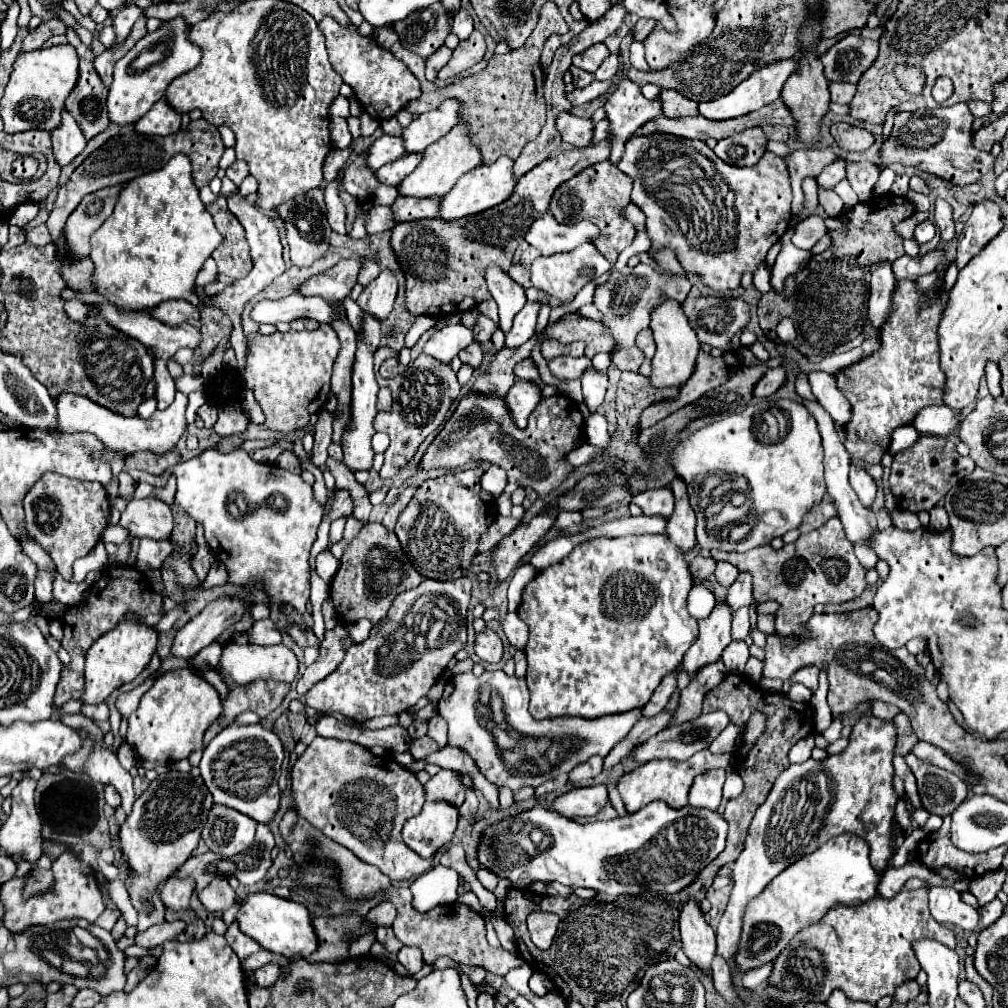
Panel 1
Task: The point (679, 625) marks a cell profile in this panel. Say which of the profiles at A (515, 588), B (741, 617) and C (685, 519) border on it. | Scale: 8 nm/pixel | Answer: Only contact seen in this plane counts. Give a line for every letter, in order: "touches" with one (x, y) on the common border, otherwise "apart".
A: touches (524, 590)
B: apart
C: touches (673, 542)

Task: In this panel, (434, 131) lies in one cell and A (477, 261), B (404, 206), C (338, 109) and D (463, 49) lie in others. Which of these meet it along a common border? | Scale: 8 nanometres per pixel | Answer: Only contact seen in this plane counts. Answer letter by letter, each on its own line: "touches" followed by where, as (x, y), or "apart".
A: apart
B: apart
C: apart
D: apart

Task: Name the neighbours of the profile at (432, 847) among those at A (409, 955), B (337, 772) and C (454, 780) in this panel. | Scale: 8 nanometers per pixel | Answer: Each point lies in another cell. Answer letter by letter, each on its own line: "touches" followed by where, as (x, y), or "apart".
A: apart
B: touches (406, 843)
C: touches (444, 800)

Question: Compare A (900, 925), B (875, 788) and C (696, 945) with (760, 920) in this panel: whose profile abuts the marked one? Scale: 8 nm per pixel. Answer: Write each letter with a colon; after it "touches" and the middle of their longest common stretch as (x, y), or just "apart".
A: touches (821, 918)
B: touches (786, 868)
C: apart

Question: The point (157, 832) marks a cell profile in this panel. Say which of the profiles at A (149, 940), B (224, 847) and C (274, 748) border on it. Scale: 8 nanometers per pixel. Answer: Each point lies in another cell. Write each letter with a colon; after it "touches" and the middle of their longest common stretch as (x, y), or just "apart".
A: touches (152, 925)
B: touches (206, 821)
C: touches (207, 788)

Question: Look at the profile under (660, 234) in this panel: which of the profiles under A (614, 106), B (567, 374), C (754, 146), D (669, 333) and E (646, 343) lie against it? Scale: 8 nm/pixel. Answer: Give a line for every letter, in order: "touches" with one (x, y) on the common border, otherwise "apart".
A: touches (624, 148)
B: apart
C: touches (736, 166)
D: apart
E: apart

